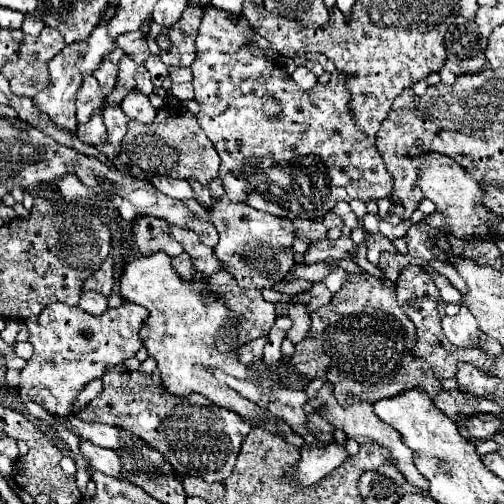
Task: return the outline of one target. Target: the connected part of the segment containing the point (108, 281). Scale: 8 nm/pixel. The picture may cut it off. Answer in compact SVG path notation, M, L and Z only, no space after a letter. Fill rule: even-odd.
M109 259L101 265L101 269L93 277L89 277L89 281L83 283L83 291L99 291L103 295L111 295L115 285L113 273L115 273L115 261Z

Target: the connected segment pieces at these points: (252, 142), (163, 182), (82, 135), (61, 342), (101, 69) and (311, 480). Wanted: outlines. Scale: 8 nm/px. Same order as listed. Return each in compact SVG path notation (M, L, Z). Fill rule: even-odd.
M209 7L197 35L197 59L191 65L195 101L201 105L197 121L221 157L219 179L227 197L285 219L321 219L339 201L361 199L367 203L389 197L393 179L385 169L375 139L367 137L353 119L349 109L351 93L345 89L345 77L333 71L327 85L317 83L311 91L305 91L281 67L273 67L259 47L245 45L251 33L251 25L245 17L231 23L229 13ZM269 95L281 99L285 107L277 119L265 119L261 111Z
M155 175L153 179L149 179L161 193L173 197L173 199L189 199L195 197L189 183L185 183L185 179L171 179L167 175Z
M101 109L93 111L93 117L87 123L79 125L79 129L77 129L77 137L83 143L87 143L87 145L101 145L101 143L105 143L105 135L107 135L107 131L105 131L105 125L103 125Z
M65 303L45 307L41 315L25 321L31 333L29 343L35 351L19 377L17 389L21 401L39 403L53 415L71 413L75 397L87 383L101 379L109 367L121 365L125 359L135 357L135 353L143 347L139 331L147 317L149 311L133 303L123 303L121 307L109 309L103 315L91 315Z
M115 47L113 53L109 53L107 59L103 59L103 63L93 71L93 75L99 81L105 95L111 93L113 87L115 87L115 79L117 79L117 73L119 73L119 69L117 69L119 59L121 59L121 49Z
M339 443L329 445L305 445L301 447L301 459L295 465L291 477L301 485L309 487L321 481L325 475L329 475L333 469L337 469L345 459L349 459L349 453Z

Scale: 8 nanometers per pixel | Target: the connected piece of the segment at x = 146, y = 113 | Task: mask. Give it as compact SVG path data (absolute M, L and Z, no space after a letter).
M131 91L123 103L121 103L121 109L123 113L129 117L129 119L135 119L135 121L143 121L143 123L151 123L155 119L155 107L149 103L149 97L145 97L143 93L139 91Z

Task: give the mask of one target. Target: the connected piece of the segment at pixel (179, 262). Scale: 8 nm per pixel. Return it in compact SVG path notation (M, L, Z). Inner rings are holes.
M181 253L179 257L173 257L173 269L179 273L181 279L191 279L193 275L193 263L185 253Z

